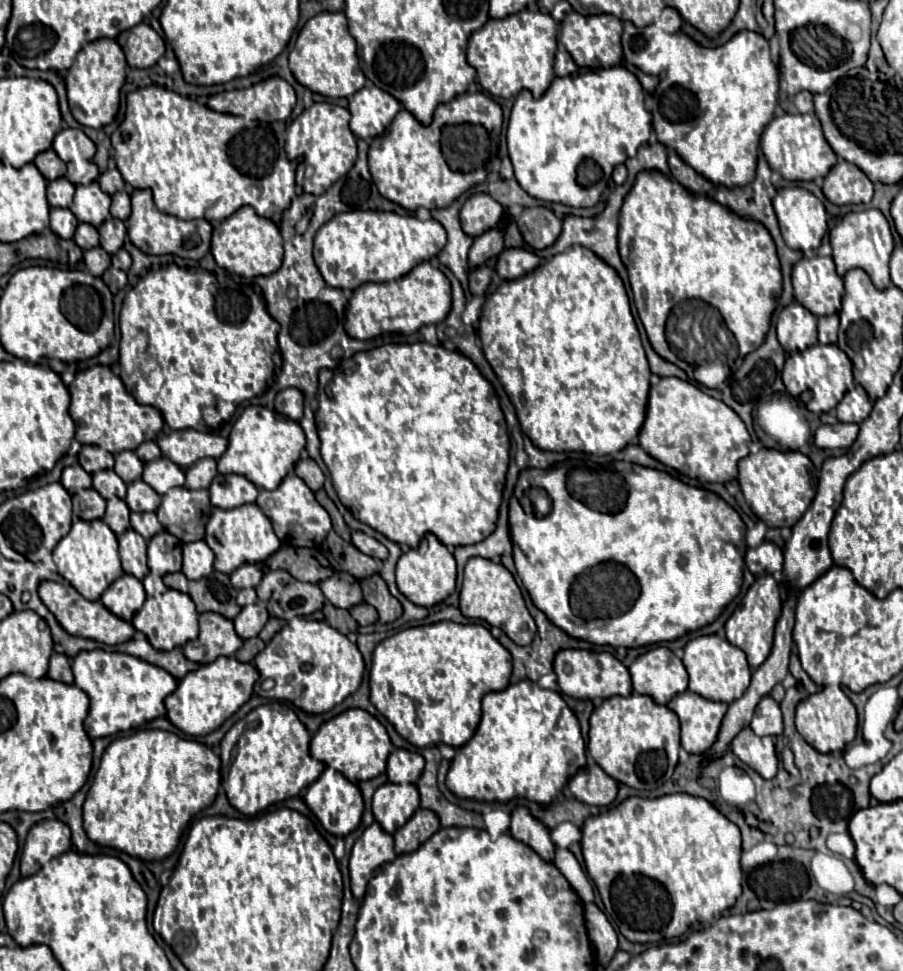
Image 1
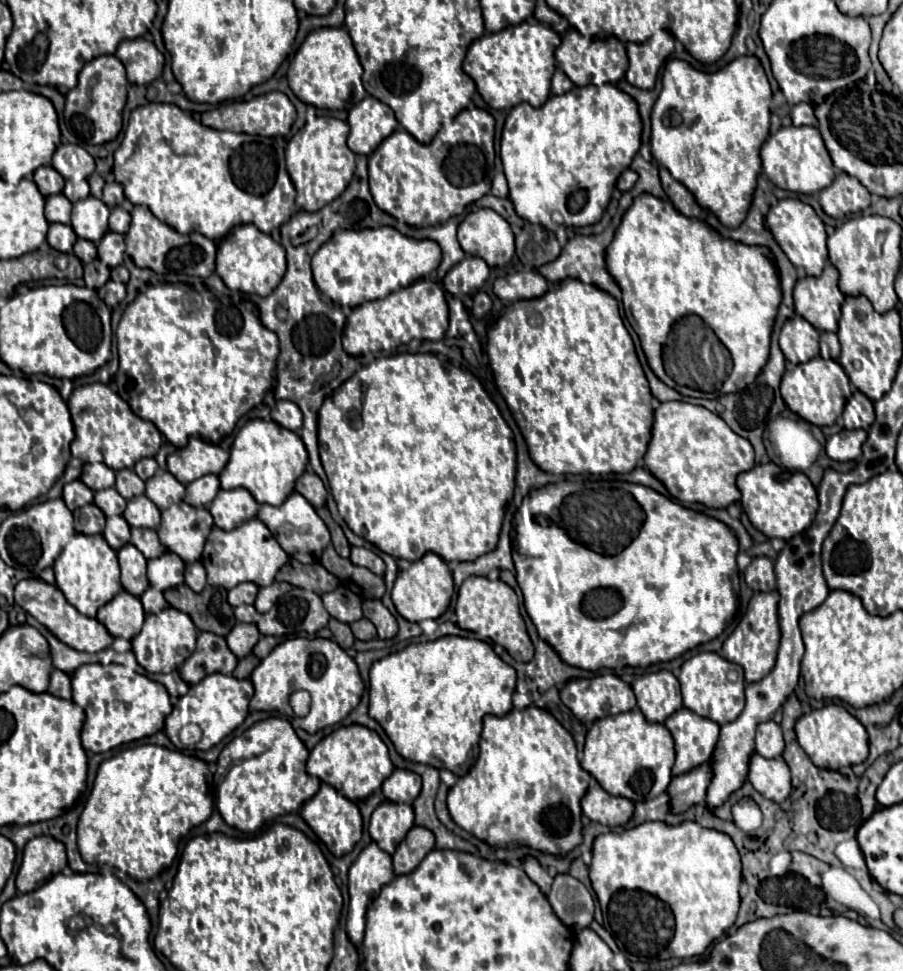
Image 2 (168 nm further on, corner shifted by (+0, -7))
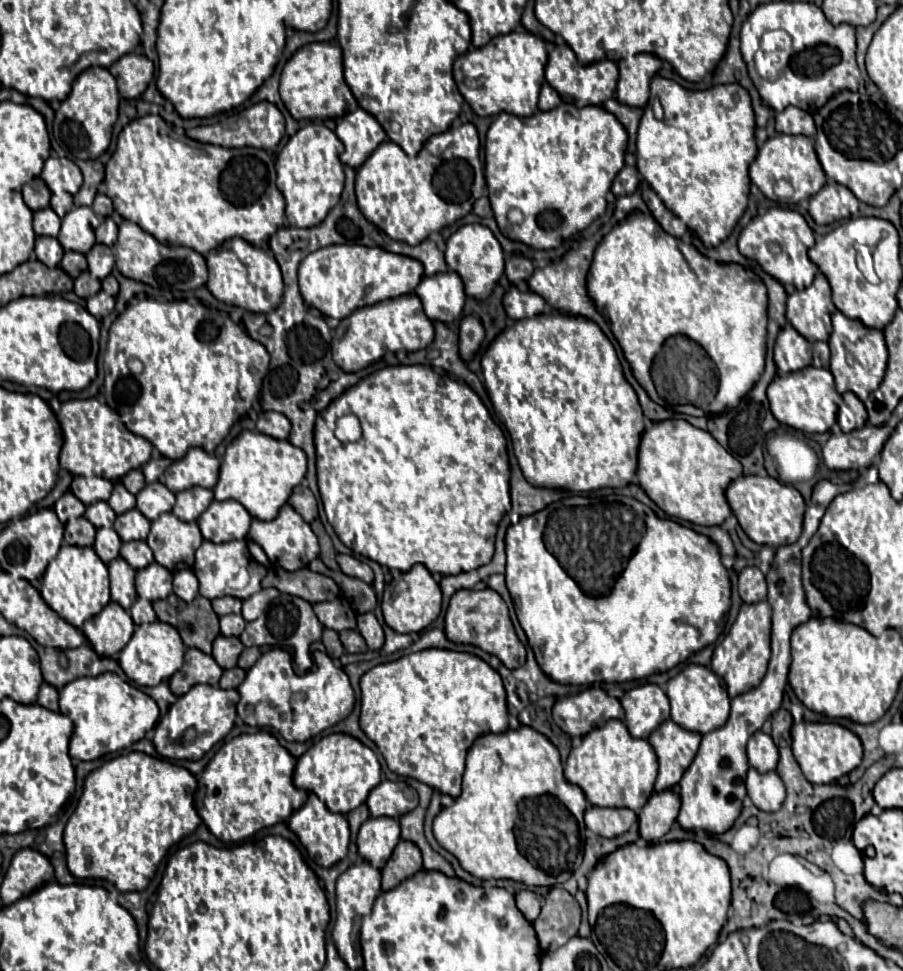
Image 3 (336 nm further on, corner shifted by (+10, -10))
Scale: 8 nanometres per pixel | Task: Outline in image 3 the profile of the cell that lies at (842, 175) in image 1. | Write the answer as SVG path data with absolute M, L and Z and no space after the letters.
M826 183L816 195L810 197L810 215L814 223L828 225L840 219L856 217L860 201L854 193L840 183Z

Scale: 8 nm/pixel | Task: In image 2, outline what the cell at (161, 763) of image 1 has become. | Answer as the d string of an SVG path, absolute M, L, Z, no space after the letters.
M125 748L120 750L116 756L104 760L98 768L98 774L96 774L96 788L92 786L92 792L88 796L88 802L86 802L86 808L82 810L80 814L80 820L78 820L78 848L80 848L80 854L84 856L84 860L88 860L88 864L100 864L100 866L110 866L110 868L116 868L120 872L126 872L128 876L132 876L134 880L150 880L150 878L156 878L160 874L160 870L168 868L176 854L178 854L178 842L182 836L186 836L194 826L200 826L202 822L206 822L212 814L212 808L214 808L214 798L210 794L210 788L215 788L213 784L209 784L208 773L210 774L208 764L194 758L194 756L188 756L180 750L168 750L168 748Z

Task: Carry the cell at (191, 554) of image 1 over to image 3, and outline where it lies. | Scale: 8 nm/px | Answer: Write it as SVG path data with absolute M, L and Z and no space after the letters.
M190 569L174 573L174 593L180 599L184 599L186 603L190 603L196 597L196 593L198 593L198 579L196 579L196 575Z

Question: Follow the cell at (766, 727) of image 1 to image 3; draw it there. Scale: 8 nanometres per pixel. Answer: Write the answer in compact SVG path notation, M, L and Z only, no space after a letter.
M756 731L748 741L748 761L754 769L766 773L776 769L778 763L778 749L770 735L764 731Z

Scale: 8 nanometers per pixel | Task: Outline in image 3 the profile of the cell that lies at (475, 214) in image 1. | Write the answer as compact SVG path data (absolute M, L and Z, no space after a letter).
M470 223L470 225L462 225L446 241L446 263L452 271L456 271L462 277L468 295L476 299L484 299L490 295L494 283L504 273L504 251L498 239L494 237L494 233L486 225Z

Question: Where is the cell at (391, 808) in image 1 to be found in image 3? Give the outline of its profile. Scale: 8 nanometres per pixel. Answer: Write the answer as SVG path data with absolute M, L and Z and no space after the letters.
M368 817L358 833L358 853L370 865L382 869L400 841L398 821L392 817Z

